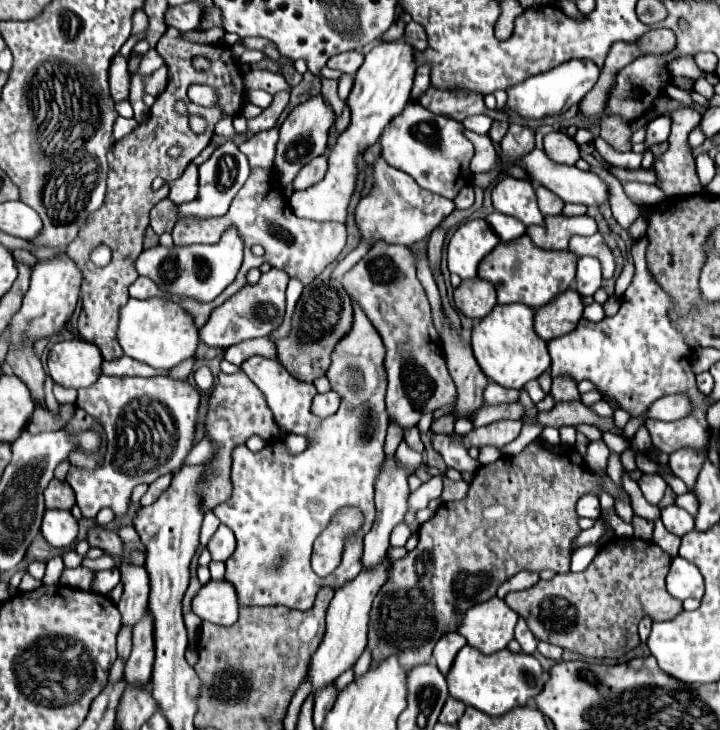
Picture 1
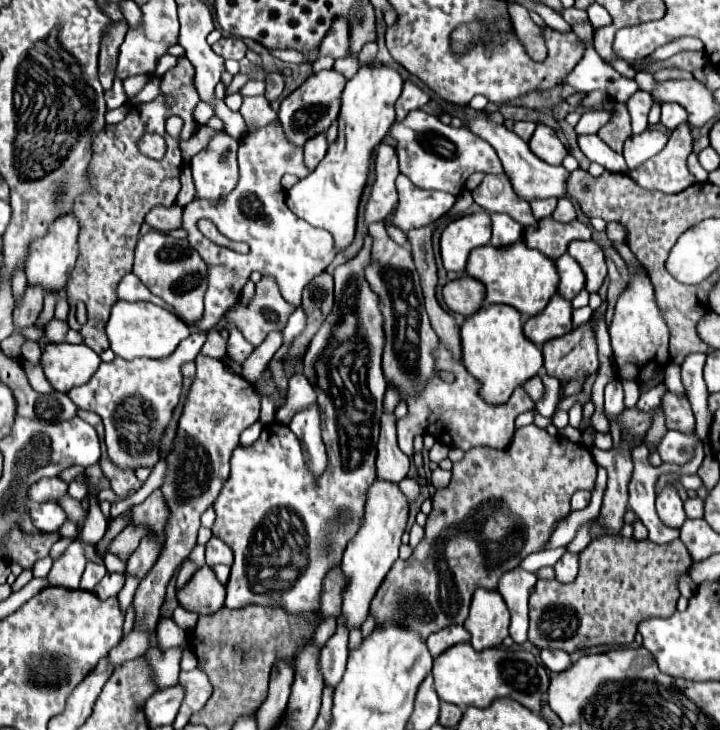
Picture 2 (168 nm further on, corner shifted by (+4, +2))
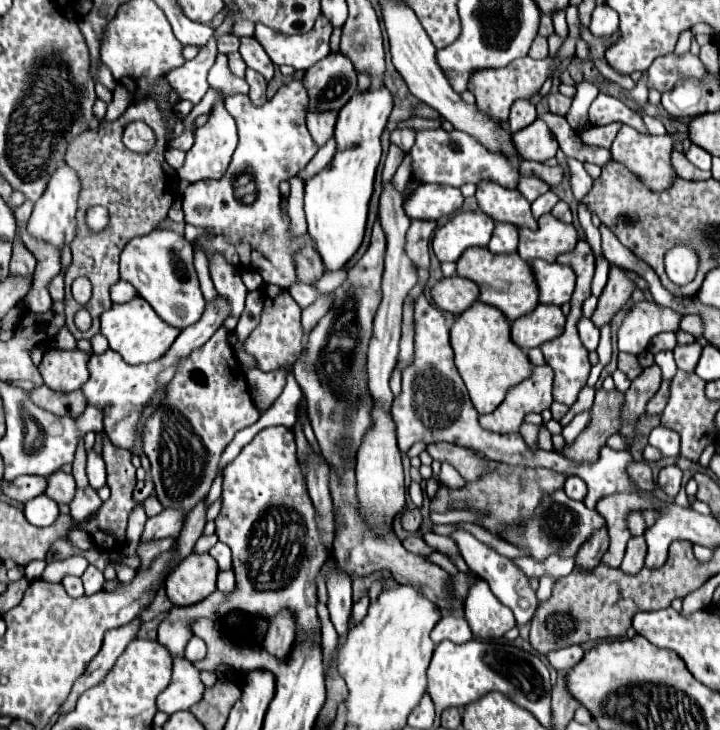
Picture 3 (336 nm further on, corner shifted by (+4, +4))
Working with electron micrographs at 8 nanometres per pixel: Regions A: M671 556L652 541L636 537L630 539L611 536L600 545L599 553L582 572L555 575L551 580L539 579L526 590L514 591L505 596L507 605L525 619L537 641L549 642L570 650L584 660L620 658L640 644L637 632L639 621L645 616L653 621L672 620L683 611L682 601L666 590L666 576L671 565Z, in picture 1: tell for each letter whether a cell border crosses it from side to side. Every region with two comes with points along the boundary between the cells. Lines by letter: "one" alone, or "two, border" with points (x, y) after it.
A: one

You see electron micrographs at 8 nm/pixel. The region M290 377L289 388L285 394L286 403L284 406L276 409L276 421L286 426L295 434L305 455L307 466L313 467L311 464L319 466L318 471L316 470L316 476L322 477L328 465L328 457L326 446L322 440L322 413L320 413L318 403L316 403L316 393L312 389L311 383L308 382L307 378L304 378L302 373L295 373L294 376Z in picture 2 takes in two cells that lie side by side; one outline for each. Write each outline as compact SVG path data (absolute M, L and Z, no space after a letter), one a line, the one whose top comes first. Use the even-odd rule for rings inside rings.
M295 373L289 378L289 388L285 394L286 403L276 409L276 421L288 426L293 416L316 403L316 393L304 375Z
M318 403L295 414L286 428L298 438L307 466L313 467L311 464L319 466L316 476L322 477L328 465L328 457L322 440L322 413L320 413Z

